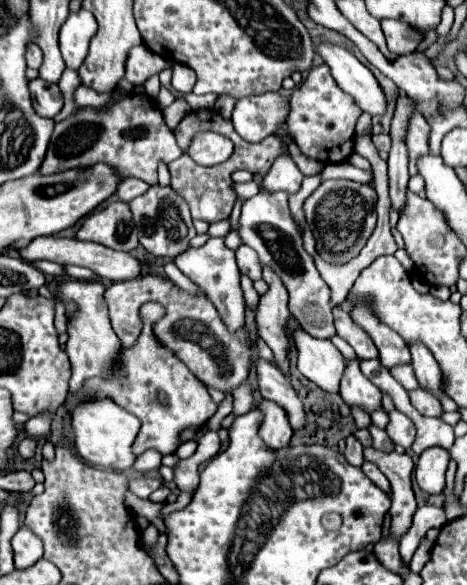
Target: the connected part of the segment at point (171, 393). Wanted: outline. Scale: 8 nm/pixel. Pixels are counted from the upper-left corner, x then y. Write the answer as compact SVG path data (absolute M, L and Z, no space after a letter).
M149 326L143 328L133 348L123 348L123 368L127 368L127 380L111 380L111 384L103 384L103 392L107 392L115 404L127 408L127 412L141 420L141 430L133 448L137 456L149 448L159 450L161 454L175 452L181 430L199 426L217 412L217 404L211 400L207 388L191 376L183 362L171 356L171 352L155 340Z

